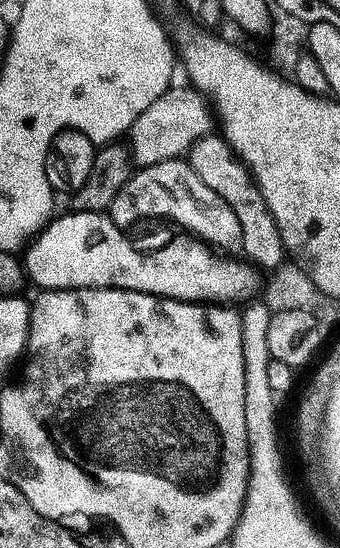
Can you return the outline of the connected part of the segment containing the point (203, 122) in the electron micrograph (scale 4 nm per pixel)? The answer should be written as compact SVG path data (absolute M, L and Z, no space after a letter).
M174 86L139 116L129 133L128 146L133 163L149 168L162 161L181 159L202 137L213 131L212 124L214 128L214 114L208 98L190 86Z

